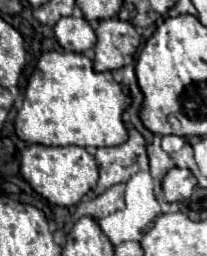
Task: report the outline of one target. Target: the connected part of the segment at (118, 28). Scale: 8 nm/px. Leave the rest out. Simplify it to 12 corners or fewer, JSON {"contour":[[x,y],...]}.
{"contour":[[133,23],[97,25],[95,71],[133,61],[141,43]]}

